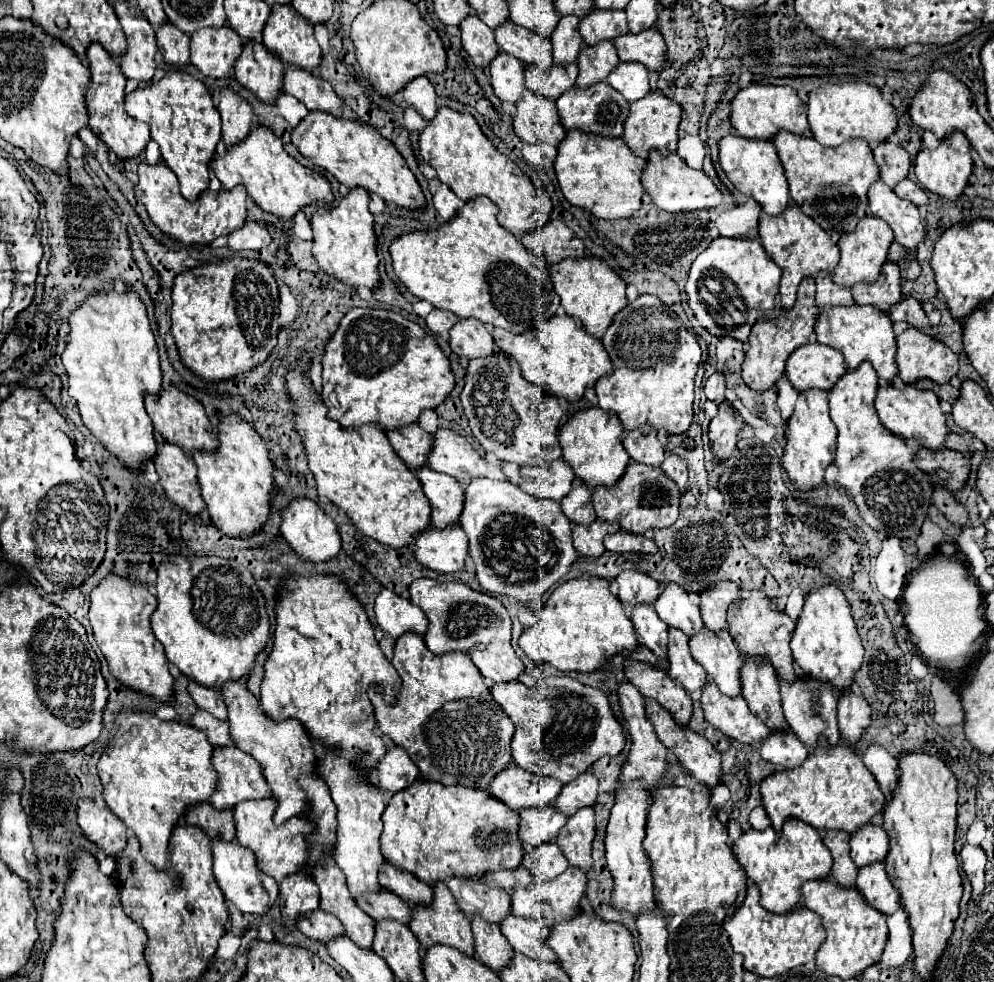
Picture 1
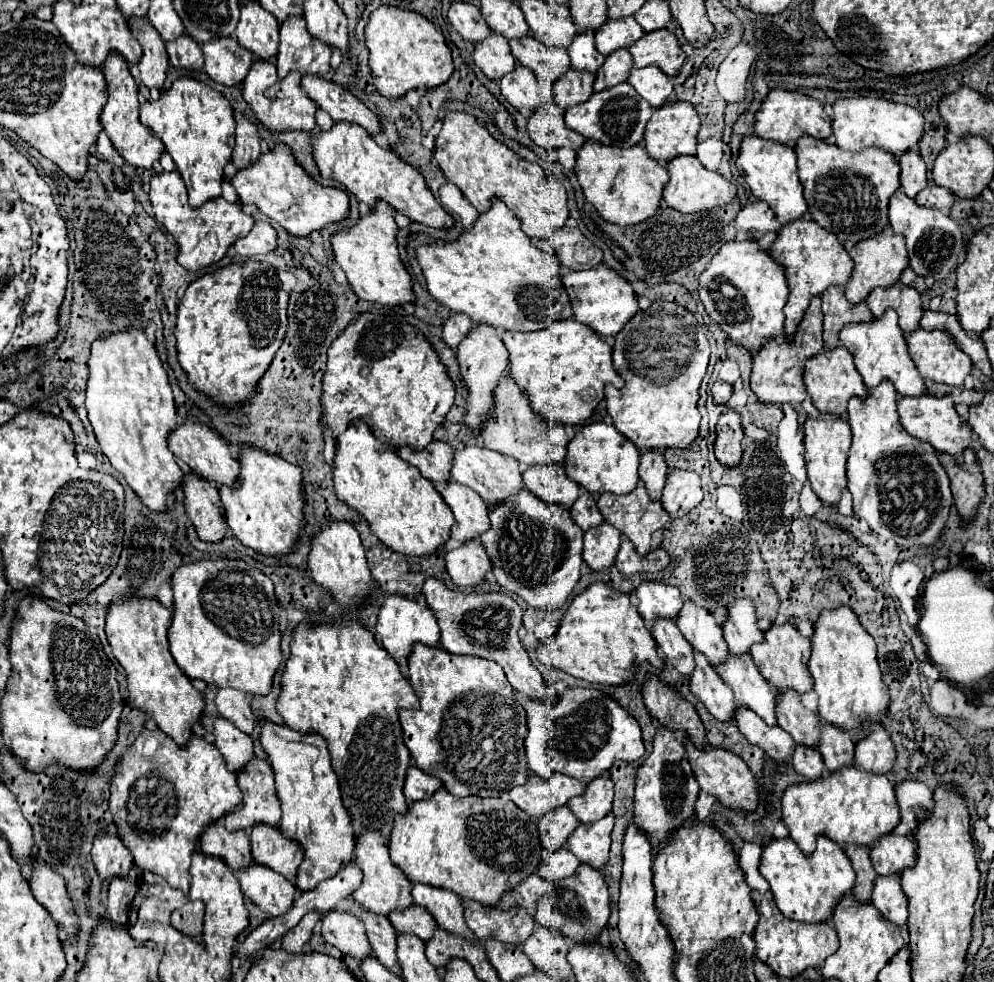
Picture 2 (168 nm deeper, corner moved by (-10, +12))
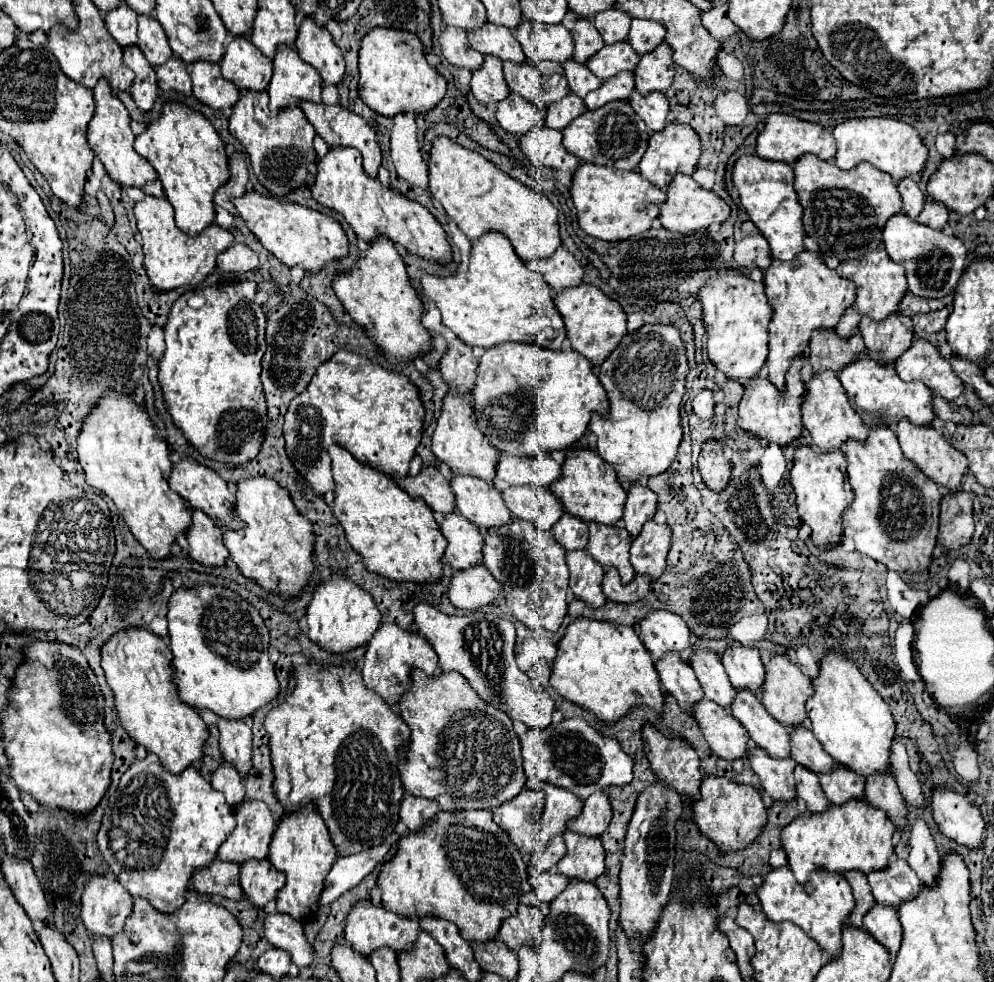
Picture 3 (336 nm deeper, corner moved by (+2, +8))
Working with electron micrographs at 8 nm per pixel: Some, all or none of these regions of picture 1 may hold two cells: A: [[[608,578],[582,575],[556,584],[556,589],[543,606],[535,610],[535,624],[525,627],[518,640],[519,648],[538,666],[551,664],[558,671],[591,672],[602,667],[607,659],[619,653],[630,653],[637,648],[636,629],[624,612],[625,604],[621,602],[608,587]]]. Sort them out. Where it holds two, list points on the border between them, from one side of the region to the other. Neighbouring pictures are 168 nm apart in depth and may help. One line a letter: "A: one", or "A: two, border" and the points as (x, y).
A: one

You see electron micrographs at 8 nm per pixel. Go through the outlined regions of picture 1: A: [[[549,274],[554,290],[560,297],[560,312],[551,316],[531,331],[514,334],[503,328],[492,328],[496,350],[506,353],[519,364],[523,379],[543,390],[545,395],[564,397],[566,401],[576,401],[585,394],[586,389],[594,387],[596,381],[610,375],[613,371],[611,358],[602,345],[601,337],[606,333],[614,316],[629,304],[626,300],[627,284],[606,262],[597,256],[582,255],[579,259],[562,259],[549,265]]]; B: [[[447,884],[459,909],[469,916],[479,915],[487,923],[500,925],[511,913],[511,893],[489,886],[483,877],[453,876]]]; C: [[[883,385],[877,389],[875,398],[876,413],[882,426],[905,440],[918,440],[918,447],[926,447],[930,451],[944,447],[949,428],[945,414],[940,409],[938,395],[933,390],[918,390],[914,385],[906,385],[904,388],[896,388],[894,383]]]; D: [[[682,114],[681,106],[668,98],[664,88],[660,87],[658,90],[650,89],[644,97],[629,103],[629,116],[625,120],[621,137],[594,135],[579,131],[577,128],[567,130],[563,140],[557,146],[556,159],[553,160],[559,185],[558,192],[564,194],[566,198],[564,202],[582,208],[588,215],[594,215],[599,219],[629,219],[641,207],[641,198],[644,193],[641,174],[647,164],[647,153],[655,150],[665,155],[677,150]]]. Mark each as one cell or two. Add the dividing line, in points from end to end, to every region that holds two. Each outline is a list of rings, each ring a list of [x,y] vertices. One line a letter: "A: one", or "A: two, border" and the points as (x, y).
A: two, border (560, 312), (571, 315), (588, 332), (599, 338)
B: one
C: one
D: two, border (620, 137), (632, 152), (645, 158)

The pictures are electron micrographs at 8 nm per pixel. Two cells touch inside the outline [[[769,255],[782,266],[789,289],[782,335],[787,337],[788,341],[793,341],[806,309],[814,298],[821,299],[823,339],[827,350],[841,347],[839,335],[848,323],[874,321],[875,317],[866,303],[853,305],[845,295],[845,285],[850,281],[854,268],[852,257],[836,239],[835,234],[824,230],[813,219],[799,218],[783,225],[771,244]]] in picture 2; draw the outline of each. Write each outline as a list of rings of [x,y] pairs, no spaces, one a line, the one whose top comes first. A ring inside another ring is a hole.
[[[799,218],[781,227],[777,238],[771,244],[770,257],[782,266],[789,289],[788,303],[784,308],[783,335],[793,341],[800,322],[804,319],[811,300],[821,298],[827,288],[832,286],[845,289],[852,277],[854,264],[849,252],[836,239],[835,234],[827,232],[814,220]]]
[[[830,287],[826,289],[821,299],[823,315],[823,339],[825,349],[841,347],[840,332],[848,323],[867,323],[874,321],[866,303],[853,305],[847,300],[845,289]]]

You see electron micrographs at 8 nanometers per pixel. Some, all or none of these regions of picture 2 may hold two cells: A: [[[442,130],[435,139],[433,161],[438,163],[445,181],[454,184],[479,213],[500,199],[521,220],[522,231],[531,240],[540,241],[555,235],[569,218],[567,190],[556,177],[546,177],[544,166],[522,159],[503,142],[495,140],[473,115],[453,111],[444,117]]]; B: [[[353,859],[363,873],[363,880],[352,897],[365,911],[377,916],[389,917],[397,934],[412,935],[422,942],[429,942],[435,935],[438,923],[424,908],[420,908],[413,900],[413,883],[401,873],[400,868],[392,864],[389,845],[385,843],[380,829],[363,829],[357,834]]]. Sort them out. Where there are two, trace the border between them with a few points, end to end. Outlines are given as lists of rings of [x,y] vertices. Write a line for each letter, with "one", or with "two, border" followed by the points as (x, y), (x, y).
A: one
B: two, border (415, 903), (402, 910), (395, 910), (389, 916)

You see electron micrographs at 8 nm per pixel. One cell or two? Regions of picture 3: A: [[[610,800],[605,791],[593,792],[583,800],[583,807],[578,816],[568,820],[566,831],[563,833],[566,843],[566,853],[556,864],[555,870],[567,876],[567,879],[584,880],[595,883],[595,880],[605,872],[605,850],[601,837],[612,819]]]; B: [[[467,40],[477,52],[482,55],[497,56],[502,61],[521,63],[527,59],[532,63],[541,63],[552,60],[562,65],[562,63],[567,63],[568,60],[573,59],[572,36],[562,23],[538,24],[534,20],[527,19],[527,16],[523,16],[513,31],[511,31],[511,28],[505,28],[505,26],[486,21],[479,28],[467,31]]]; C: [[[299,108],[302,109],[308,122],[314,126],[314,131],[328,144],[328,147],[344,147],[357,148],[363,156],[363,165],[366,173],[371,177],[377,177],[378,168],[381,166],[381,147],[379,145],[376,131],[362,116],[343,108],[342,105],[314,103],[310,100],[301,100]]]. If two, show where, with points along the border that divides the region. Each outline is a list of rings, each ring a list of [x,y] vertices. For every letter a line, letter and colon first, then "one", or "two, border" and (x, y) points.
A: two, border (566, 829), (584, 835), (598, 835), (600, 837)
B: two, border (513, 31), (514, 38), (520, 44), (521, 50), (527, 58)
C: one

